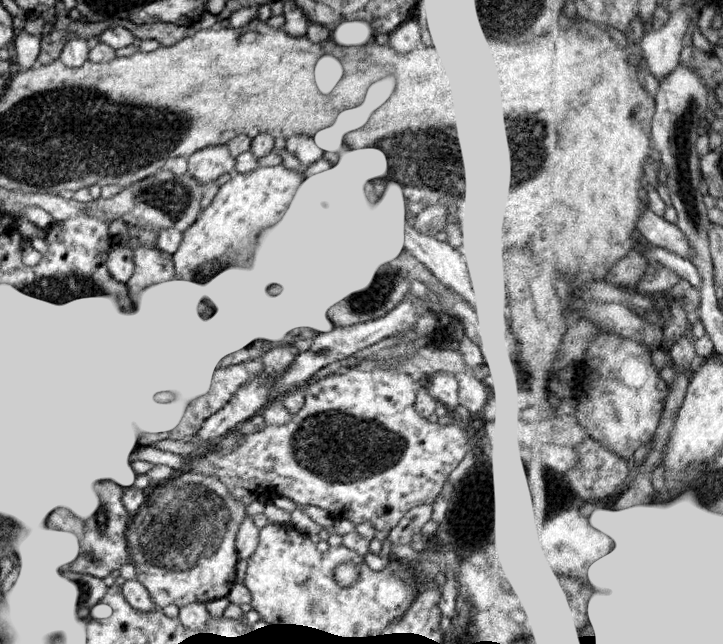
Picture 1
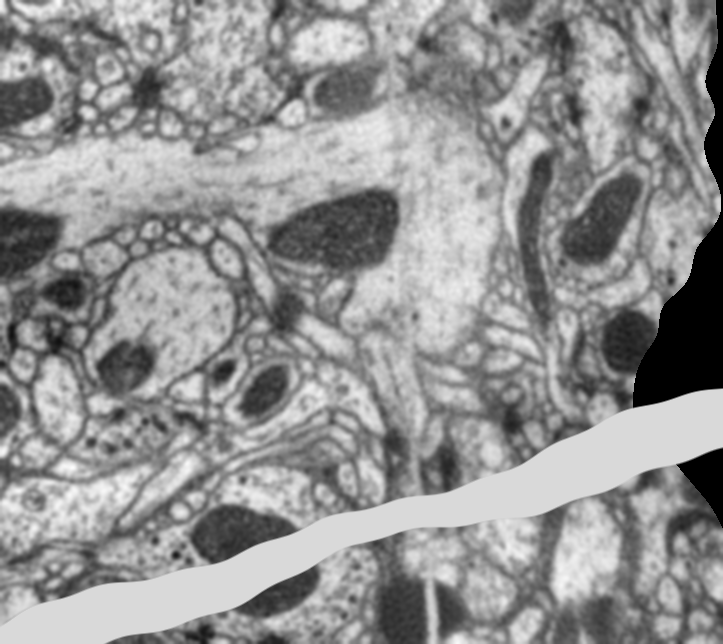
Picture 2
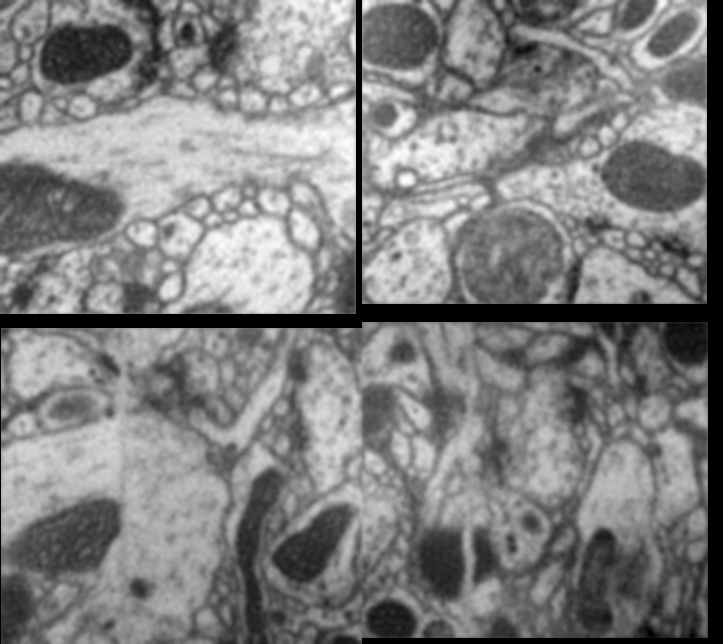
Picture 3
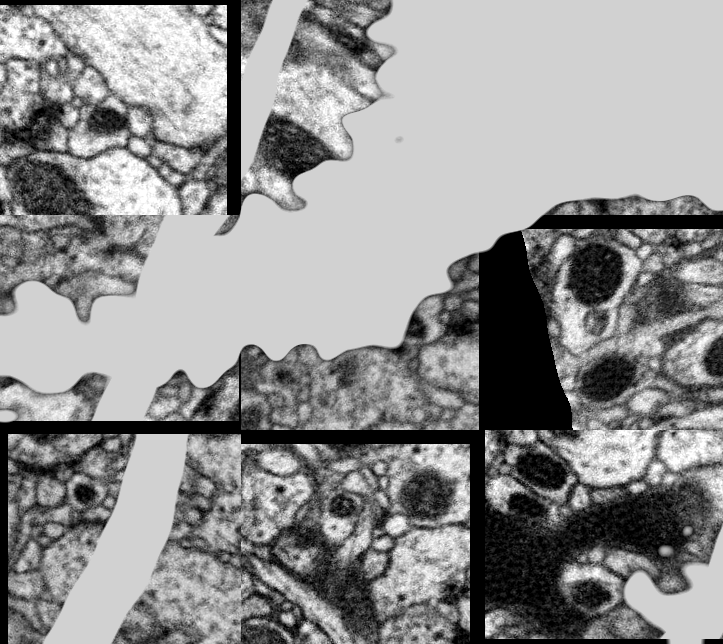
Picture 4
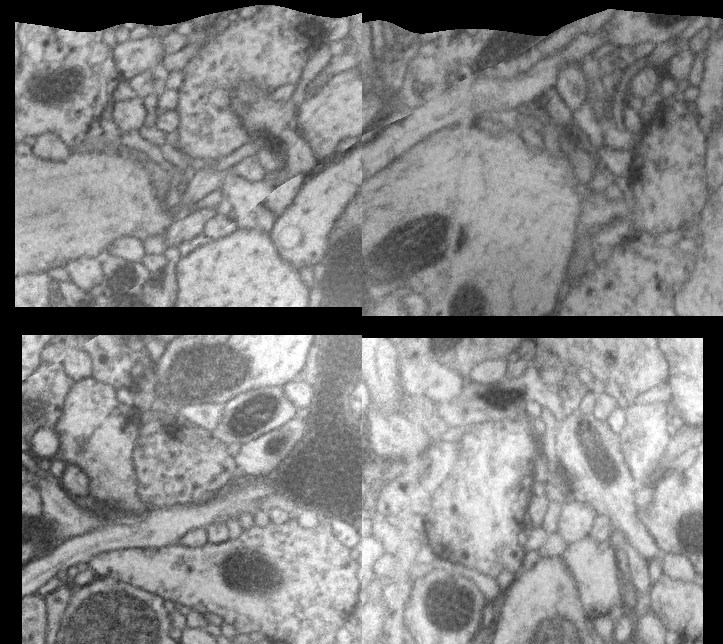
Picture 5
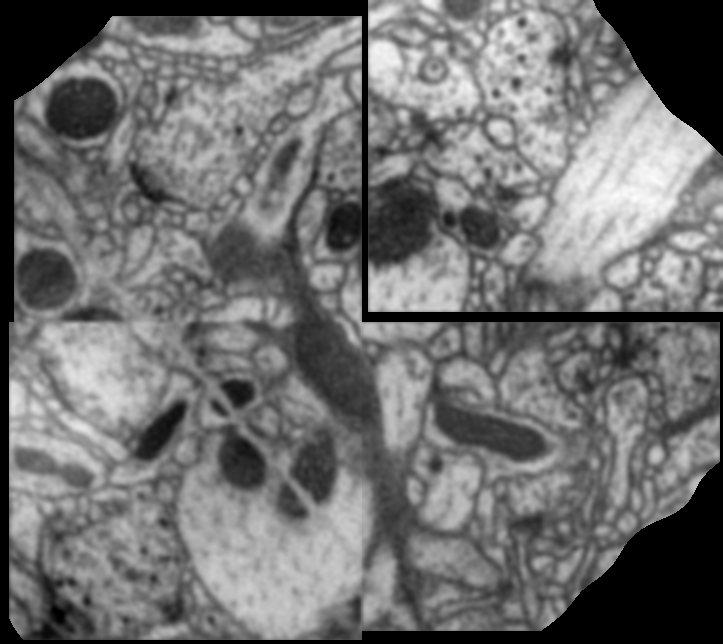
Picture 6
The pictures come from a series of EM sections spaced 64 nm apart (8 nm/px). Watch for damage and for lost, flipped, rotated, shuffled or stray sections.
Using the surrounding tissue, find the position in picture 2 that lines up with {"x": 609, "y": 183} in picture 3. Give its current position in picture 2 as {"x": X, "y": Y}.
{"x": 197, "y": 547}

